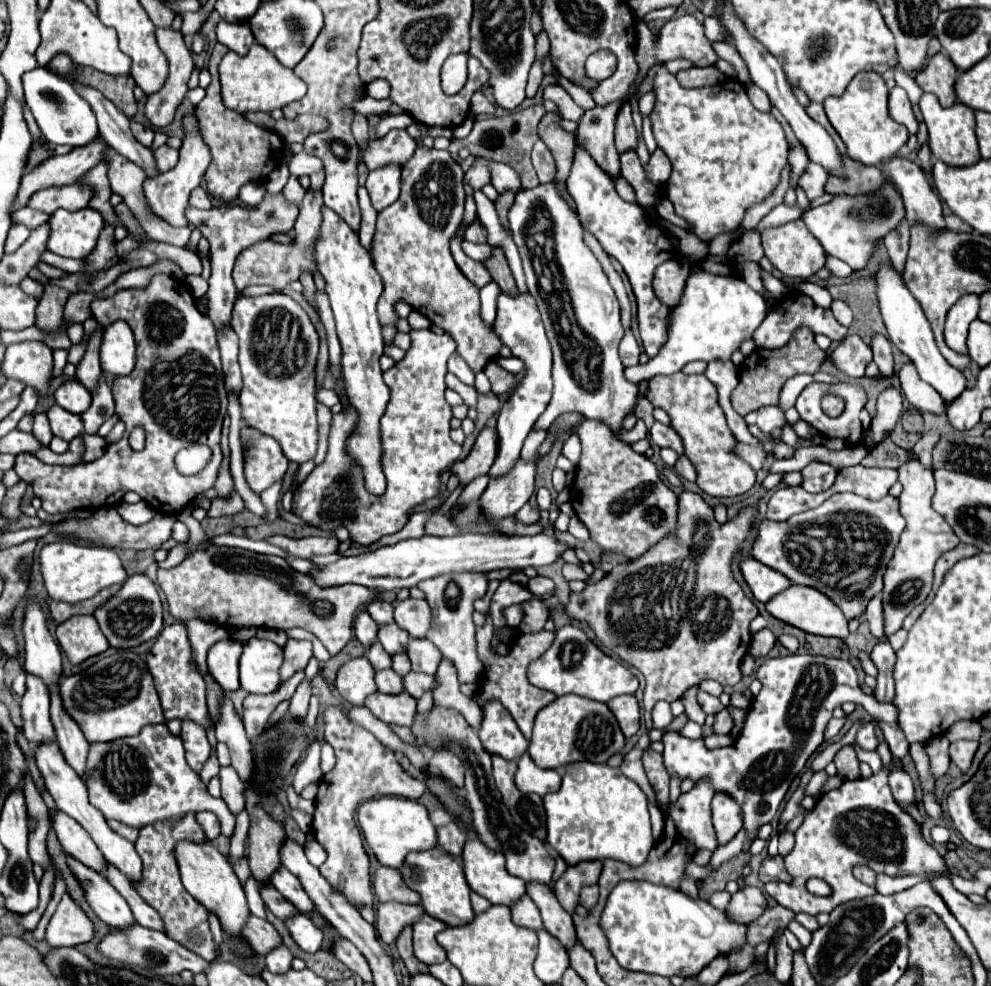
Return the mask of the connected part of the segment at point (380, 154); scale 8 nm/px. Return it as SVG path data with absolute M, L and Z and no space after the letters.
M393 129L383 139L369 139L363 149L363 163L369 171L383 167L387 163L403 165L415 153L417 139L413 139L405 129Z

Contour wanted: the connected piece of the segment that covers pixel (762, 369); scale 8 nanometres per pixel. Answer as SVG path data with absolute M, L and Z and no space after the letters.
M799 327L797 331L793 331L793 339L789 339L789 343L781 349L773 349L773 351L755 349L741 365L741 381L737 389L731 393L733 409L739 415L747 415L765 405L779 405L779 393L783 383L797 373L815 375L825 359L827 359L827 353L817 347L813 333L805 327Z

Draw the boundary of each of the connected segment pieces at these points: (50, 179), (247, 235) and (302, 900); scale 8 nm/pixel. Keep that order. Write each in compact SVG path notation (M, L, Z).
M97 139L89 147L75 147L67 155L61 157L53 155L53 159L47 159L39 167L25 173L21 179L21 191L17 195L17 203L13 203L11 213L25 207L27 199L31 199L35 191L77 183L91 167L95 167L101 161L105 147L107 147L105 141Z
M265 193L263 201L255 207L243 207L239 203L225 203L225 205L213 207L209 211L193 209L193 207L187 209L187 219L191 221L191 225L195 225L211 245L211 277L209 277L209 291L207 291L207 301L209 301L207 317L211 319L215 331L221 331L221 327L229 327L229 323L231 323L233 303L237 299L237 289L231 279L231 271L233 271L239 251L243 251L245 247L251 247L259 241L265 241L271 235L289 233L295 227L297 215L299 215L299 207L295 203L289 203L283 197L283 193L279 193L279 195Z
M281 867L281 871L277 871L273 875L273 887L287 899L291 901L299 911L311 911L313 909L313 901L309 899L309 895L303 891L299 879L289 873L285 867Z

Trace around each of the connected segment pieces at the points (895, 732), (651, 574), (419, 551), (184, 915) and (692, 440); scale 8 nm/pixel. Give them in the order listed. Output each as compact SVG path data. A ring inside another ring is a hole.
M789 654L785 657L777 657L766 660L757 669L757 679L761 681L761 691L759 695L753 699L749 711L747 711L747 719L743 725L741 735L737 737L737 741L729 747L723 749L707 749L703 739L685 739L677 733L665 733L663 735L663 763L665 769L669 773L669 777L679 777L683 779L691 779L693 785L699 783L701 779L707 779L713 787L713 791L721 791L727 793L743 811L743 829L747 831L747 841L743 845L743 851L749 851L757 831L761 825L771 823L791 781L803 773L809 757L817 751L817 747L825 741L823 733L825 727L831 719L831 713L837 705L843 705L845 701L853 701L859 705L865 705L867 713L871 715L873 721L879 723L885 741L889 745L889 751L893 753L895 759L903 759L909 751L909 743L905 741L905 737L901 735L901 729L897 725L897 707L893 703L879 703L875 699L875 695L867 695L861 691L857 675L845 675L845 661L841 659L809 659L809 666L805 667L807 663L802 661L806 654Z
M683 491L679 495L677 531L653 545L645 555L617 565L609 575L597 583L589 583L583 593L571 593L567 613L579 621L587 621L603 645L615 651L623 661L637 667L645 677L645 719L651 727L649 711L657 701L677 701L683 693L705 679L715 679L721 685L737 685L741 681L741 661L751 645L749 623L759 615L753 601L749 601L743 589L731 575L733 553L741 547L753 519L755 509L741 511L735 519L719 525L713 517L713 509L703 501L699 493Z
M453 535L453 537L417 537L405 539L395 545L379 547L375 551L341 557L331 565L321 565L309 571L309 577L319 587L339 587L347 583L363 585L369 589L403 589L415 587L423 579L431 579L457 571L495 571L495 569L525 569L553 565L567 549L575 549L549 535L509 537L509 535Z
M185 815L185 819L177 819L177 823L153 823L153 827L143 827L139 833L139 839L135 841L135 849L143 861L143 881L135 885L139 895L153 907L157 913L161 913L161 919L165 923L165 933L187 947L189 951L201 955L205 961L213 961L221 955L219 945L213 941L207 921L207 909L197 903L183 887L179 879L179 867L173 857L173 849L179 841L195 841L205 843L205 833L201 831L201 825L197 823L195 815ZM155 827L161 827L155 829Z
M681 371L673 375L657 375L649 381L645 397L653 407L669 413L671 429L681 437L685 455L697 471L697 485L703 493L717 499L737 497L755 485L755 471L735 455L737 439L733 439L725 413L717 403L717 389L705 375L685 375Z

